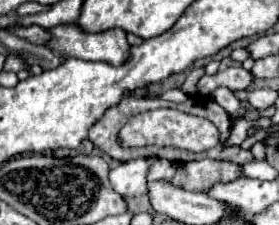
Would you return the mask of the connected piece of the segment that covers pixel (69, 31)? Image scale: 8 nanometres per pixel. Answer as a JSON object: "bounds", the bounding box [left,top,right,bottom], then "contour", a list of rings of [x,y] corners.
{"bounds":[48,24,130,66],"contour":[[[70,24],[70,26],[56,26],[50,32],[52,40],[48,42],[48,48],[60,50],[70,58],[108,62],[112,66],[120,66],[130,56],[126,32],[120,28],[98,34],[86,34],[76,24]]]}

